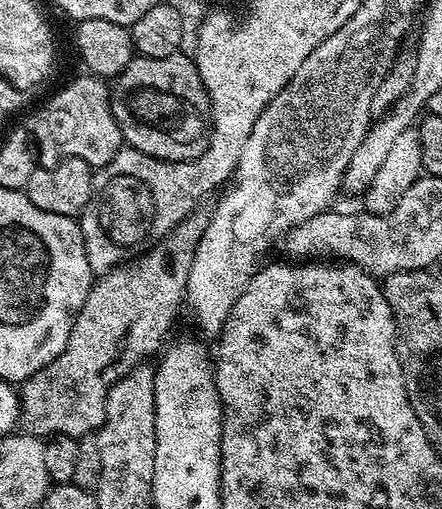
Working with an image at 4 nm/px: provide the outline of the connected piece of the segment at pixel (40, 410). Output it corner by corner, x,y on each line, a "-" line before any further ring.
203,205
196,207
160,243
144,250
140,259
116,265
92,282
81,309
75,315
75,324
71,326
65,349
61,349
54,361
30,375
22,384
19,391
19,423
24,432
38,437
68,435
80,440
85,435
98,432
103,426
109,389
132,368
142,364
146,355
153,354
155,350
158,352
164,346
163,338
170,333
179,307
181,311
184,306
189,269
193,265
197,245
205,229
209,229
211,220
211,211
205,208

